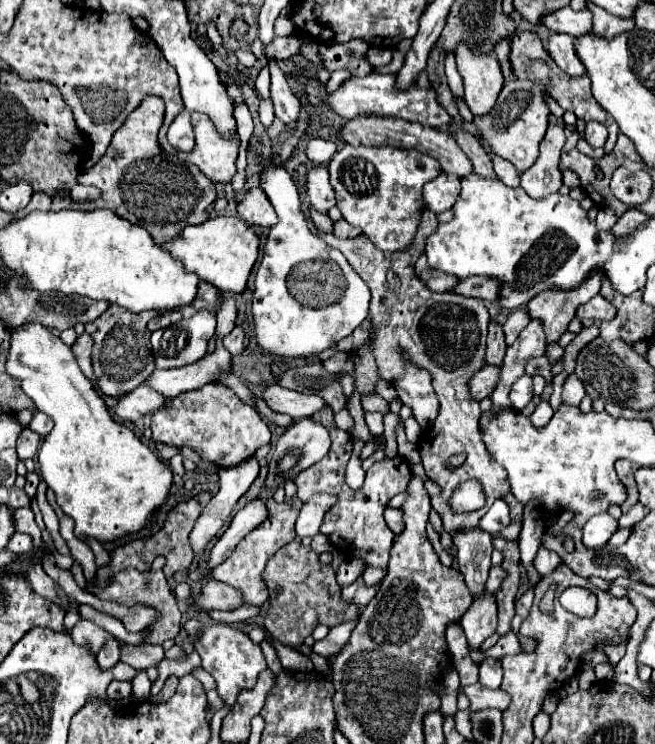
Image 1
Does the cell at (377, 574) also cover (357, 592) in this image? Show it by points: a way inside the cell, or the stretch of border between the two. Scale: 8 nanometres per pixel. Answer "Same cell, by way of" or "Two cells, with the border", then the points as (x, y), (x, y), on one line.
Two cells, with the border (362, 576), (362, 579), (364, 580), (364, 583), (366, 583), (366, 585), (379, 585)

